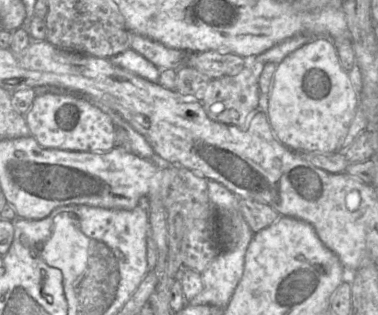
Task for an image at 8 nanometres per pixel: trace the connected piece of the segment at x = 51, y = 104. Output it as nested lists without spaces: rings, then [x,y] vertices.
[[[72,93],[39,95],[24,117],[31,136],[46,149],[108,152],[115,147],[116,126],[111,117],[89,100]]]

